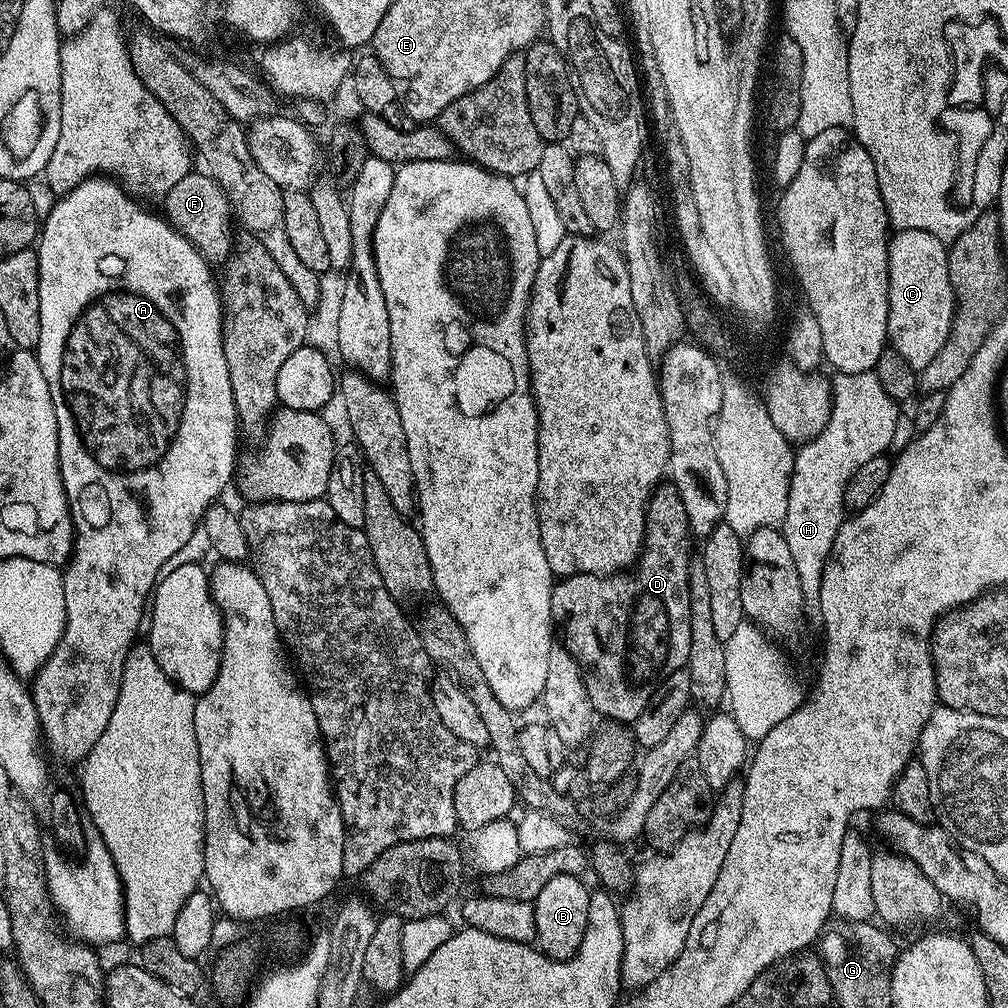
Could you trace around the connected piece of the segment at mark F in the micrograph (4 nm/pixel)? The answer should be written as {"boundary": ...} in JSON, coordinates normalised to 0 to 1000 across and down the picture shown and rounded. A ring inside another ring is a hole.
{"boundary":[[[193,169],[187,171],[185,177],[174,182],[173,186],[164,192],[161,205],[167,221],[175,229],[180,230],[190,243],[198,247],[203,258],[221,259],[227,253],[232,240],[228,234],[226,236],[226,214],[228,218],[226,193],[210,176],[202,175]]]}

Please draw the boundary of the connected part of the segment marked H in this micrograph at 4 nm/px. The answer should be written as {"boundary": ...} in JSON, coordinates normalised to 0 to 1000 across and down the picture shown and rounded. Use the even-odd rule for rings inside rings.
{"boundary":[[[868,368],[864,369],[852,369],[851,371],[843,371],[842,369],[829,369],[824,374],[823,380],[825,382],[825,410],[823,411],[822,417],[819,419],[818,425],[821,429],[814,427],[817,433],[811,431],[806,438],[795,439],[793,443],[789,445],[789,452],[787,454],[787,472],[784,474],[783,484],[783,502],[780,505],[780,512],[776,519],[776,527],[780,534],[780,542],[784,542],[784,551],[788,553],[788,562],[792,562],[792,573],[796,577],[796,589],[798,590],[799,596],[810,597],[813,594],[813,578],[815,577],[815,569],[817,568],[817,563],[821,557],[821,551],[823,546],[827,542],[827,534],[831,530],[831,526],[835,523],[839,515],[839,505],[837,503],[837,487],[839,482],[843,478],[845,468],[851,466],[851,462],[859,462],[859,458],[863,458],[863,454],[868,452],[878,451],[882,446],[881,443],[885,440],[885,436],[889,433],[889,424],[893,421],[893,409],[891,406],[890,398],[883,395],[883,391],[879,391],[879,387],[875,387],[875,379],[871,379]]]}

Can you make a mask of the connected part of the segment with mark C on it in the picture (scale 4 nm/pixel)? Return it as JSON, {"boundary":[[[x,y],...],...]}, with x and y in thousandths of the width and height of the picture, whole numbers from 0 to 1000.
{"boundary":[[[892,227],[881,239],[881,341],[884,348],[895,351],[895,355],[899,355],[899,359],[903,359],[903,363],[907,366],[915,367],[919,363],[923,363],[923,358],[929,354],[931,347],[935,347],[935,343],[938,343],[938,335],[942,331],[942,323],[944,322],[944,313],[947,311],[948,295],[944,293],[944,285],[942,284],[940,246],[938,239],[933,238],[927,232],[919,232],[919,228]]]}

